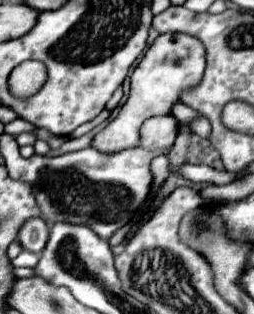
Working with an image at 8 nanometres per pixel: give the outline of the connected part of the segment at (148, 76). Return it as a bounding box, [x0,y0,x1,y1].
[93,34,205,152]

